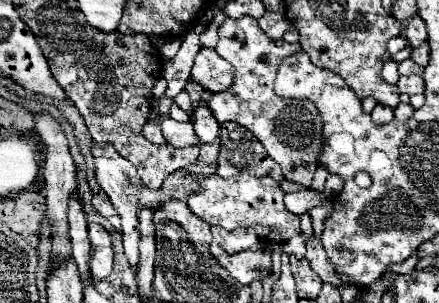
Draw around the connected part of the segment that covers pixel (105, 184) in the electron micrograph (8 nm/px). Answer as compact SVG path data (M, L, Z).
M92 144L90 146L92 150L92 156L96 160L96 182L100 186L100 190L108 196L108 200L112 202L112 206L116 208L120 220L122 220L122 236L124 236L124 254L130 262L132 268L138 266L138 242L140 242L140 230L138 230L138 192L142 188L142 182L140 182L140 176L136 172L136 168L132 166L132 162L124 160L116 150L114 146L96 146Z

